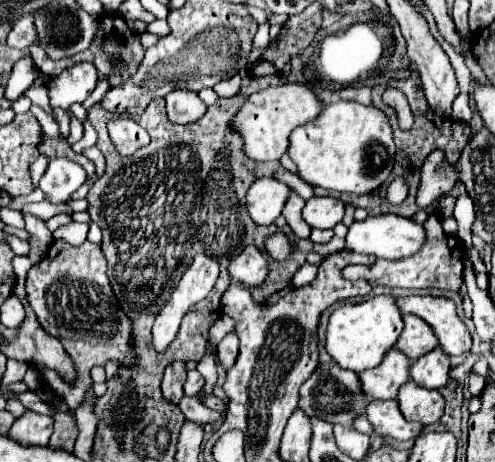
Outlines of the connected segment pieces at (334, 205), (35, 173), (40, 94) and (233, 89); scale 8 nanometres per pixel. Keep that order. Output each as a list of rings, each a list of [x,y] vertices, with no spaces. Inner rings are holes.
[[[313,196],[305,202],[303,218],[311,228],[333,228],[337,222],[343,220],[345,202],[337,198],[321,198]]]
[[[41,154],[33,164],[31,164],[31,176],[33,176],[33,184],[37,186],[37,182],[39,182],[39,178],[43,176],[43,170],[47,168],[47,162],[49,162],[49,158],[45,156],[45,154]]]
[[[31,86],[31,88],[25,92],[25,96],[29,96],[29,98],[31,98],[31,102],[33,102],[35,106],[43,108],[43,110],[53,118],[53,110],[51,110],[51,106],[49,106],[45,86]]]
[[[235,74],[235,76],[215,84],[213,90],[217,92],[217,96],[233,96],[233,94],[239,92],[239,86],[241,86],[241,78],[239,78],[239,74]]]

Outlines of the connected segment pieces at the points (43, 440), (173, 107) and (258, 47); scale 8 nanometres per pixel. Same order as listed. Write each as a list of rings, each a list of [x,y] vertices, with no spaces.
[[[27,410],[23,416],[19,416],[13,422],[7,436],[21,442],[23,446],[27,446],[27,444],[47,446],[51,432],[53,432],[53,418],[51,416],[41,416],[37,412]]]
[[[173,90],[165,96],[167,116],[175,124],[191,124],[197,122],[205,112],[205,102],[191,90]]]
[[[263,24],[263,26],[259,26],[259,30],[253,38],[253,50],[251,52],[257,54],[257,52],[265,50],[267,46],[269,46],[269,24]]]

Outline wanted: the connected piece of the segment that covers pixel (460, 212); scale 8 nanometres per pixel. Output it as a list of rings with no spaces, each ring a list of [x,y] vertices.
[[[463,194],[457,198],[455,204],[455,220],[457,220],[457,236],[463,240],[465,246],[471,246],[471,226],[475,222],[475,206],[469,198],[469,194]]]

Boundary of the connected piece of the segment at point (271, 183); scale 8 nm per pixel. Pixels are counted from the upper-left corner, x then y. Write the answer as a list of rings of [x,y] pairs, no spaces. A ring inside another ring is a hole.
[[[259,178],[255,184],[251,184],[247,192],[247,210],[253,222],[271,226],[279,218],[289,194],[291,188],[277,178]]]

